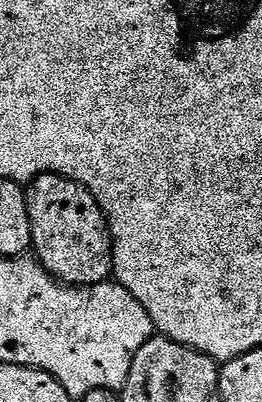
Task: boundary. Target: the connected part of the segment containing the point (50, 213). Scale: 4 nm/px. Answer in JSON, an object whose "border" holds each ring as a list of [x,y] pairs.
{"border":[[[44,173],[34,178],[26,189],[29,219],[32,224],[34,256],[41,267],[62,285],[97,285],[109,280],[112,272],[112,233],[108,230],[108,219],[98,207],[94,195],[86,191],[77,181],[60,177],[57,173]]]}

